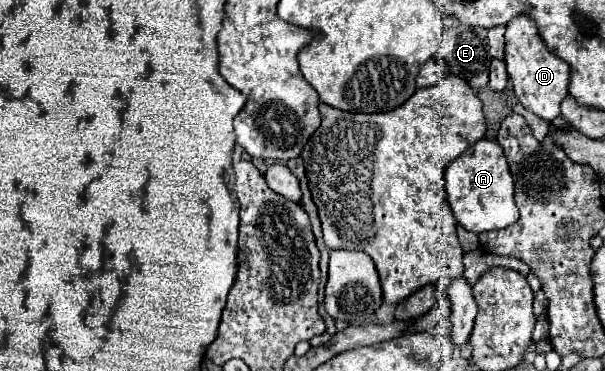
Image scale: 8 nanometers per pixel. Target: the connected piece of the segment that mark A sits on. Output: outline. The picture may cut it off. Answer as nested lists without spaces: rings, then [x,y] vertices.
[[[482,138],[480,142],[472,144],[464,154],[448,164],[444,180],[452,212],[458,224],[462,224],[466,230],[480,234],[486,230],[506,228],[518,220],[518,210],[514,204],[514,180],[498,140]]]

